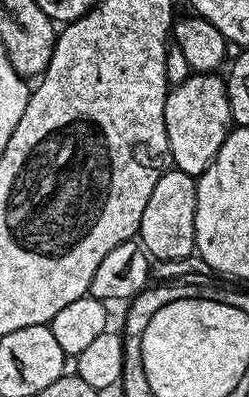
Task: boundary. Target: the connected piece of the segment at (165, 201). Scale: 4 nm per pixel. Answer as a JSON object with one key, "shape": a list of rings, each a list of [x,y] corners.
{"shape":[[[167,170],[160,178],[160,182],[156,182],[152,198],[148,198],[148,206],[144,206],[144,218],[140,218],[138,227],[140,243],[155,261],[175,260],[195,255],[197,193],[195,177],[177,170]]]}

